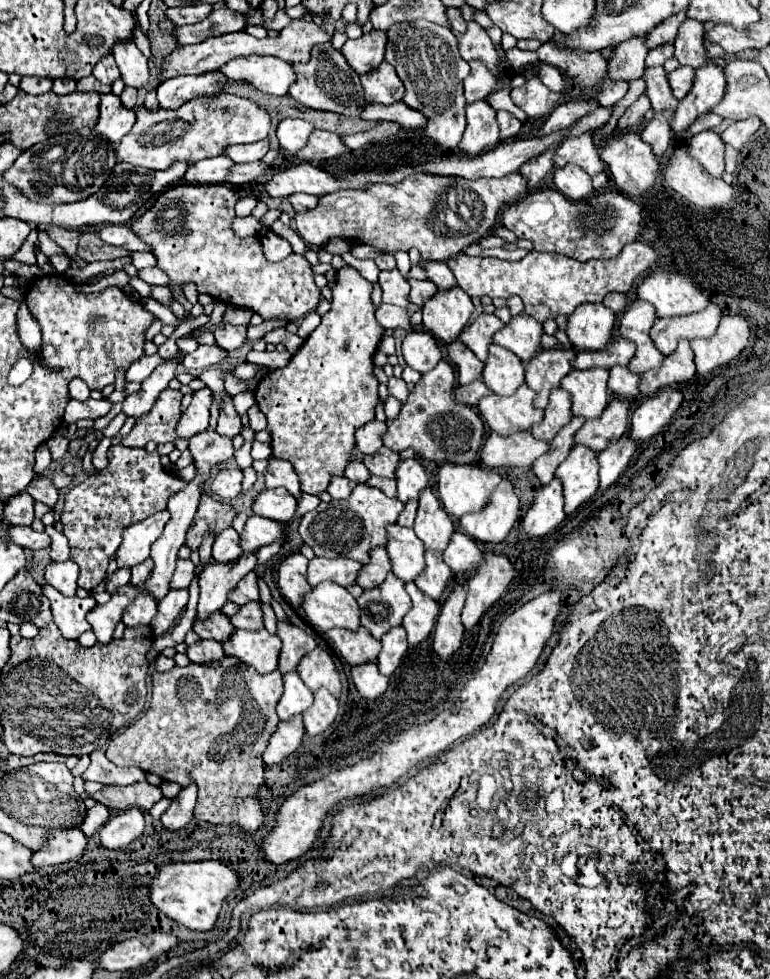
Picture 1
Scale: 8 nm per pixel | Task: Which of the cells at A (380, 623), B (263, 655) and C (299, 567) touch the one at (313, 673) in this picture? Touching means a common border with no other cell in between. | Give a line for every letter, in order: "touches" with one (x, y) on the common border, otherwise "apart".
A: apart
B: apart
C: apart

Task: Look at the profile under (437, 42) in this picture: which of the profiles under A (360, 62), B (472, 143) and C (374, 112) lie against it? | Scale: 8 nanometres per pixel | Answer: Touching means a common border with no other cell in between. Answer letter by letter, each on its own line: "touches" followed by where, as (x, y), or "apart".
A: touches (385, 45)
B: touches (465, 126)
C: touches (417, 111)

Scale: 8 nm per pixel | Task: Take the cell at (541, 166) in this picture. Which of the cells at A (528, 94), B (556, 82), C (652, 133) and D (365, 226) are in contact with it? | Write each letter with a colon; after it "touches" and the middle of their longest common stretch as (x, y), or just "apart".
A: apart
B: apart
C: apart
D: touches (525, 179)

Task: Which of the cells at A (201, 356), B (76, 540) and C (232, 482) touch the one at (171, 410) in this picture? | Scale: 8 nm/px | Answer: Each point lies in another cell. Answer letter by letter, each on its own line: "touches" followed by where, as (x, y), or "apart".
A: apart
B: touches (131, 447)
C: apart

